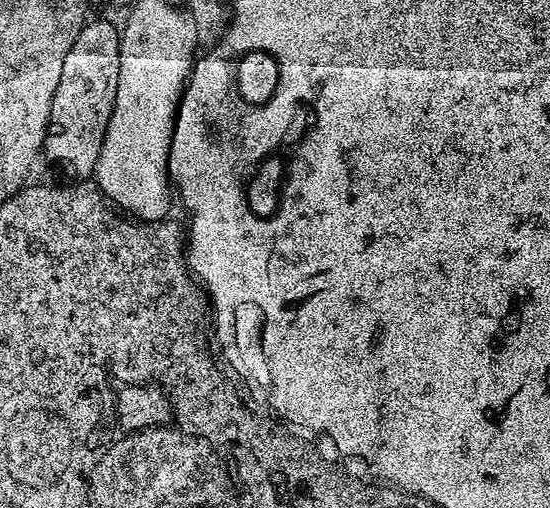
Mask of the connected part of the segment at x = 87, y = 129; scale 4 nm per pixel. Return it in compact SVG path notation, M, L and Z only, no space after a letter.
M90 18L79 37L75 37L75 45L71 45L71 50L67 52L63 61L63 77L59 77L59 89L55 89L55 97L51 101L44 154L49 154L65 167L74 167L81 177L94 174L108 122L111 121L119 80L120 43L118 24Z

